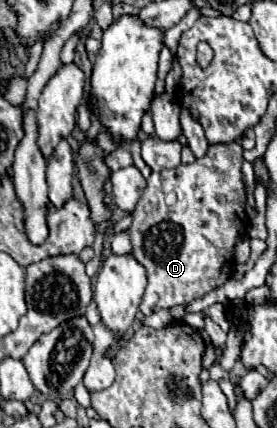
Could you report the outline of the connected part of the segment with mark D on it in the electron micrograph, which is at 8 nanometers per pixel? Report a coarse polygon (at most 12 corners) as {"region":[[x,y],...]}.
{"region":[[243,148],[151,172],[131,212],[143,316],[235,272]]}

